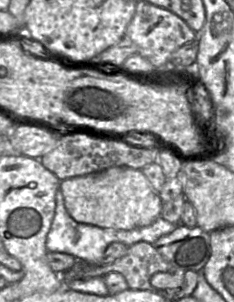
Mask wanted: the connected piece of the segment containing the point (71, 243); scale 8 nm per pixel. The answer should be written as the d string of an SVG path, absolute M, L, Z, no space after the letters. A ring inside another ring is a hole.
M58 189L56 192L55 214L47 234L46 248L48 252L67 253L74 256L78 261L91 265L100 265L100 260L111 243L121 242L128 247L141 241L154 244L160 237L174 231L177 226L178 224L170 223L161 216L148 226L131 230L101 228L94 225L79 223L69 215L65 206L63 194L61 190Z

